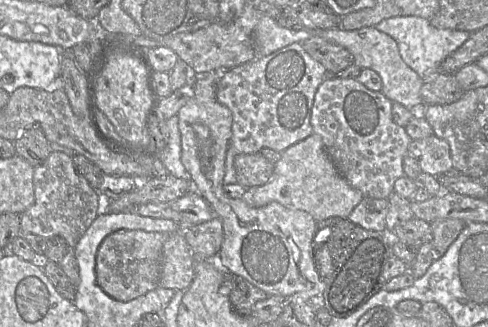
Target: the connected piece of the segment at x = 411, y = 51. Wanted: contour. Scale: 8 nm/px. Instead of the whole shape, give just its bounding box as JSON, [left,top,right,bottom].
[374,16,471,80]

